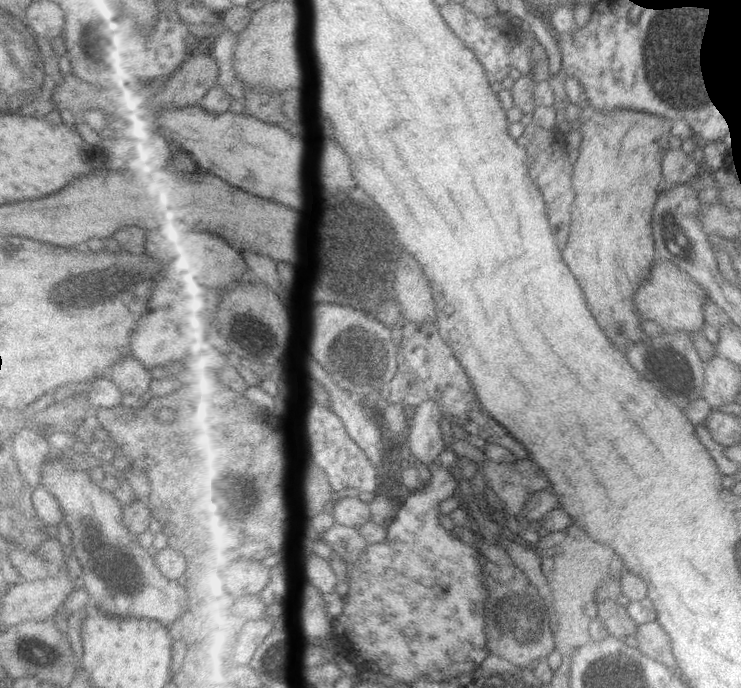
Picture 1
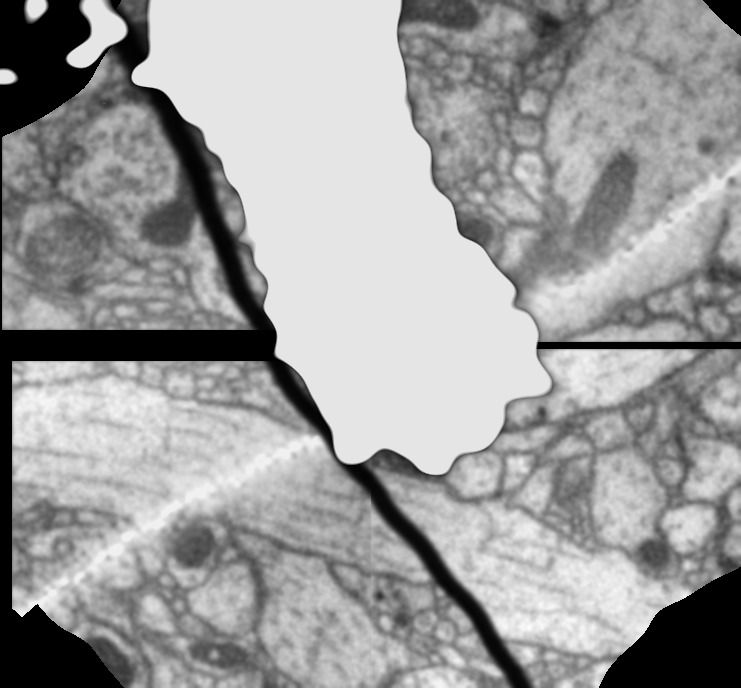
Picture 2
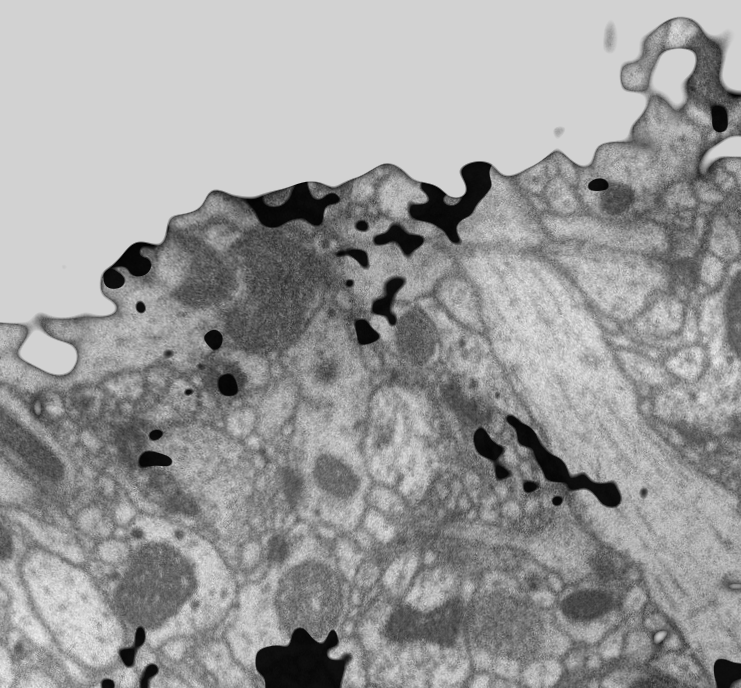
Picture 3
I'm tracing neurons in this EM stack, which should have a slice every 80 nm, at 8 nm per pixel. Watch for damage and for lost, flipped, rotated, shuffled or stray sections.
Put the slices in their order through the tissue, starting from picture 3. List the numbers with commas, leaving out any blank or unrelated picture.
3, 2, 1

